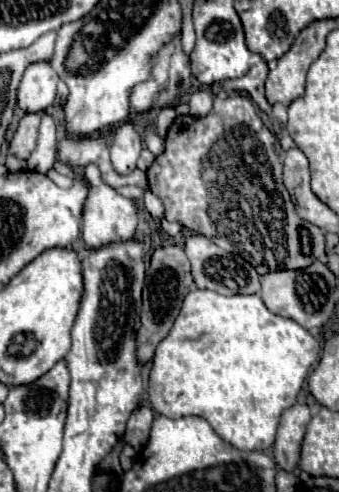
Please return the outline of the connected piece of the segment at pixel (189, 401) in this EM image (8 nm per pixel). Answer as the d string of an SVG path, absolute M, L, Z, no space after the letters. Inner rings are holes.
M193 289L193 291L187 293L187 297L183 301L183 307L181 307L181 313L175 319L173 329L169 331L169 335L155 349L151 377L149 377L149 399L151 399L153 409L157 413L169 417L169 419L181 419L181 417L187 417L187 415L203 417L205 421L209 421L209 425L213 427L213 431L223 441L231 443L233 447L237 447L241 451L267 451L275 443L275 429L277 429L277 423L279 423L279 417L281 417L283 409L289 409L291 405L297 403L297 395L301 391L301 385L303 385L303 381L305 381L311 365L319 359L319 351L321 351L321 345L317 343L317 339L307 329L303 329L293 319L287 319L287 317L281 317L281 315L271 313L265 307L265 303L263 303L263 299L259 295L231 295L231 297L225 297L225 295L219 295L215 291Z

